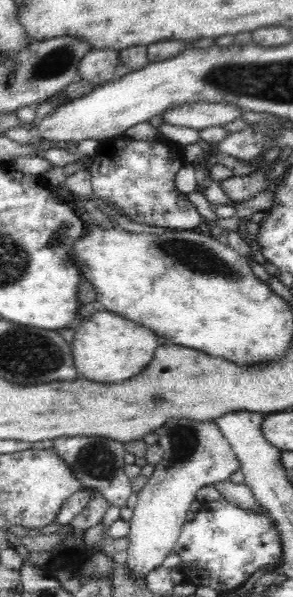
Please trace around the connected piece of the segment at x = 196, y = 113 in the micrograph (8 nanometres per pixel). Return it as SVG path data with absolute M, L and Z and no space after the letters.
M185 102L161 114L167 124L203 130L209 126L223 126L239 120L243 112L241 107L227 103Z

